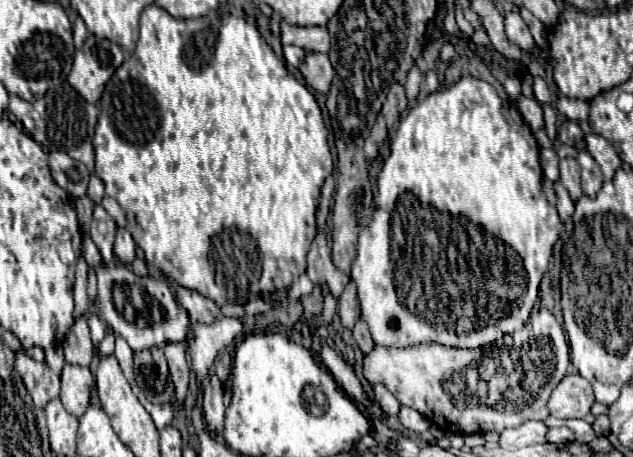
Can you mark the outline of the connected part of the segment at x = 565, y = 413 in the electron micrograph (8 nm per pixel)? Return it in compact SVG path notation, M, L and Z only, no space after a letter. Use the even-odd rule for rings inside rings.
M566 375L548 399L548 411L558 419L584 419L594 403L592 387L580 375Z

